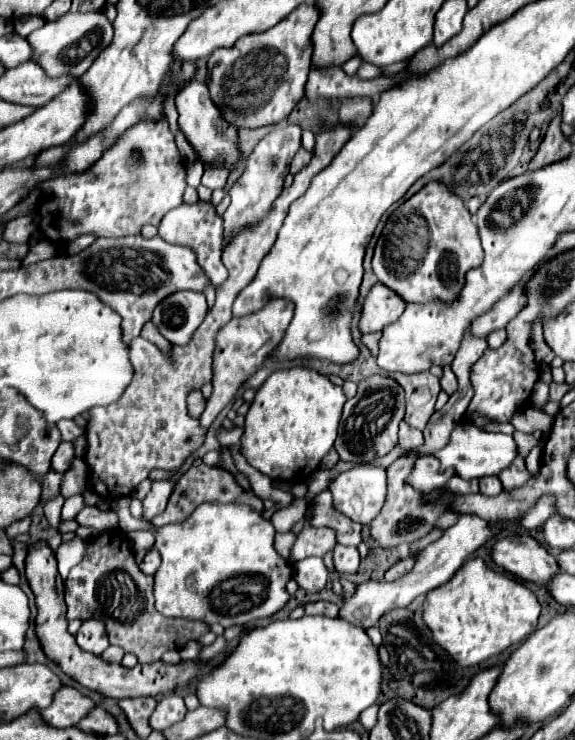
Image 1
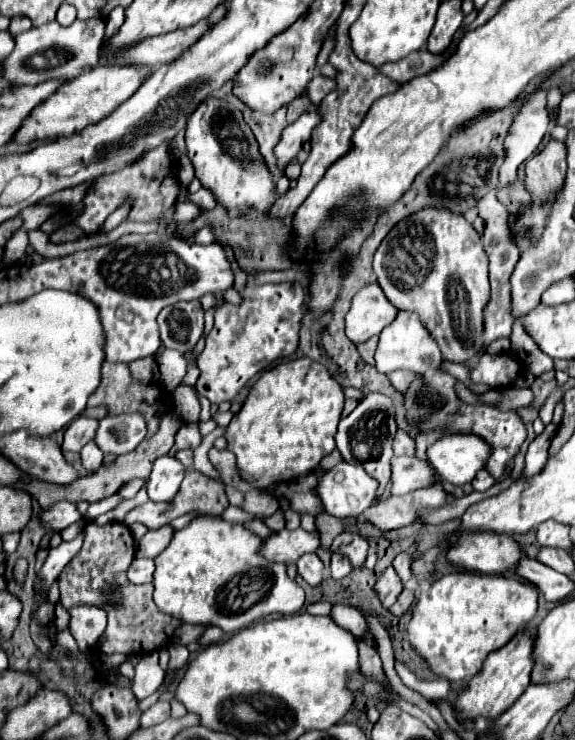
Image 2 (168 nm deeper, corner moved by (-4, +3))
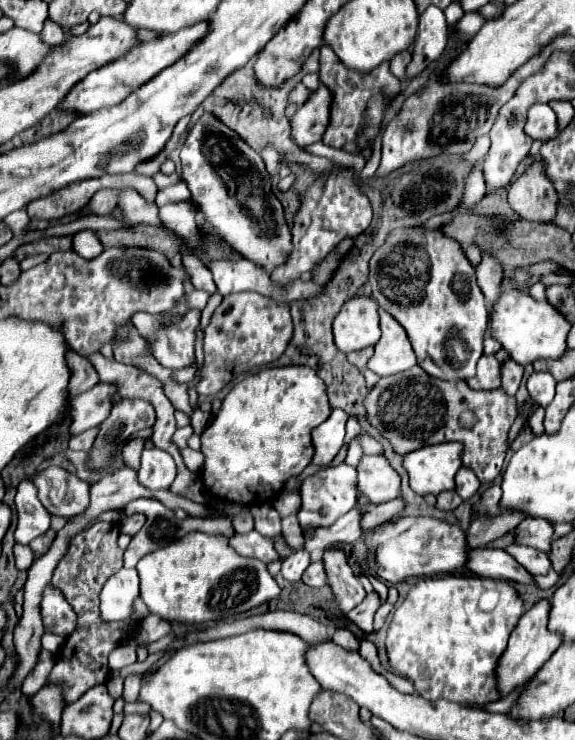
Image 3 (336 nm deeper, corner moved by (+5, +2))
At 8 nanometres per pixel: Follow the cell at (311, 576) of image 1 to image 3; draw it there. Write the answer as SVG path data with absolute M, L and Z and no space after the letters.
M294 552L282 562L282 576L288 582L300 582L302 574L310 566L310 554L308 552Z

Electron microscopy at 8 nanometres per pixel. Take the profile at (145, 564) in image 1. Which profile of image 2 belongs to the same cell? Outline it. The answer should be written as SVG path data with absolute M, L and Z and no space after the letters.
M135 559L133 565L129 567L129 581L131 585L143 585L143 583L151 583L153 581L153 559Z

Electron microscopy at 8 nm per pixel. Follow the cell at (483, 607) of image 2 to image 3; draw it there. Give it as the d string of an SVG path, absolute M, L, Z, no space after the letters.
M466 572L424 578L410 588L406 600L392 616L386 636L390 666L398 674L412 678L418 694L428 698L430 702L436 702L440 698L458 704L484 704L498 700L500 694L494 686L494 666L498 656L504 652L508 636L522 614L522 598L510 582L480 578Z

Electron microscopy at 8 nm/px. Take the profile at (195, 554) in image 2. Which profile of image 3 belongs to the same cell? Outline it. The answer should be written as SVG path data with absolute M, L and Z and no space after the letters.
M190 532L188 536L146 554L136 570L140 574L140 598L148 610L178 624L232 620L282 594L282 588L276 584L266 564L254 558L240 558L224 534Z

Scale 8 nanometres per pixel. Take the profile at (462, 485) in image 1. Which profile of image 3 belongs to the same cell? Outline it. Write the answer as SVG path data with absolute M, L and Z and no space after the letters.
M456 490L440 492L436 498L438 498L436 506L438 506L438 508L442 508L442 510L454 510L456 506L460 506L460 504L462 504L462 498L456 494Z

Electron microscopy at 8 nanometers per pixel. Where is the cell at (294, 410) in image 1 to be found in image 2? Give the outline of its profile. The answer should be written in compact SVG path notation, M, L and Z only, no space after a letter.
M293 359L265 371L237 415L225 429L227 449L237 457L237 471L255 489L285 483L313 473L319 461L335 449L335 433L343 411L343 389L329 371L313 359Z

